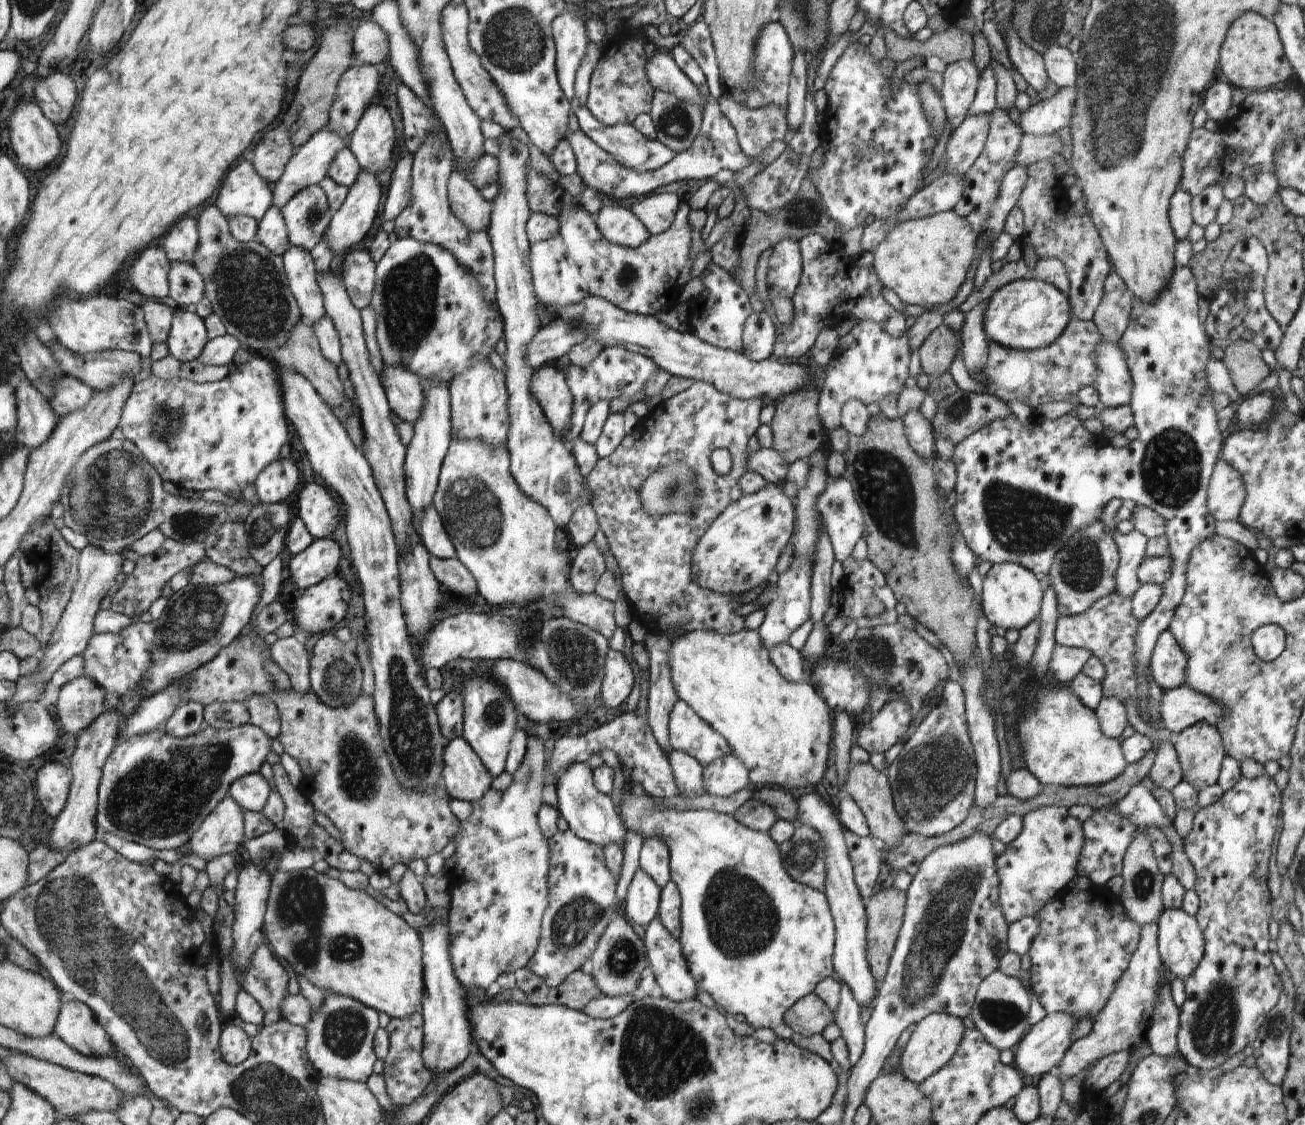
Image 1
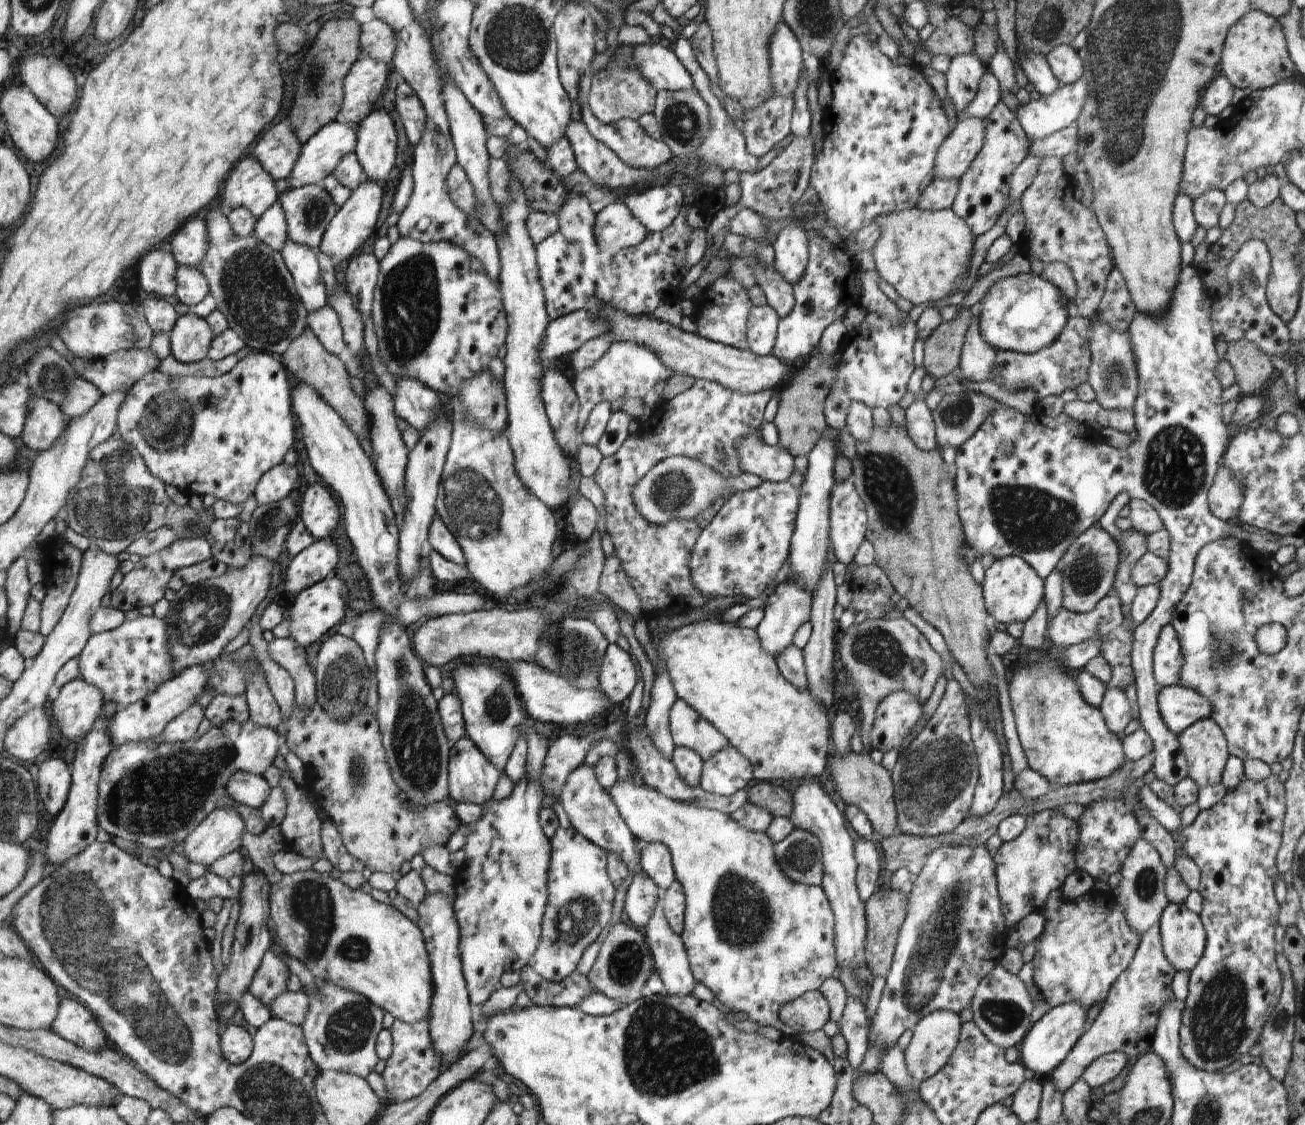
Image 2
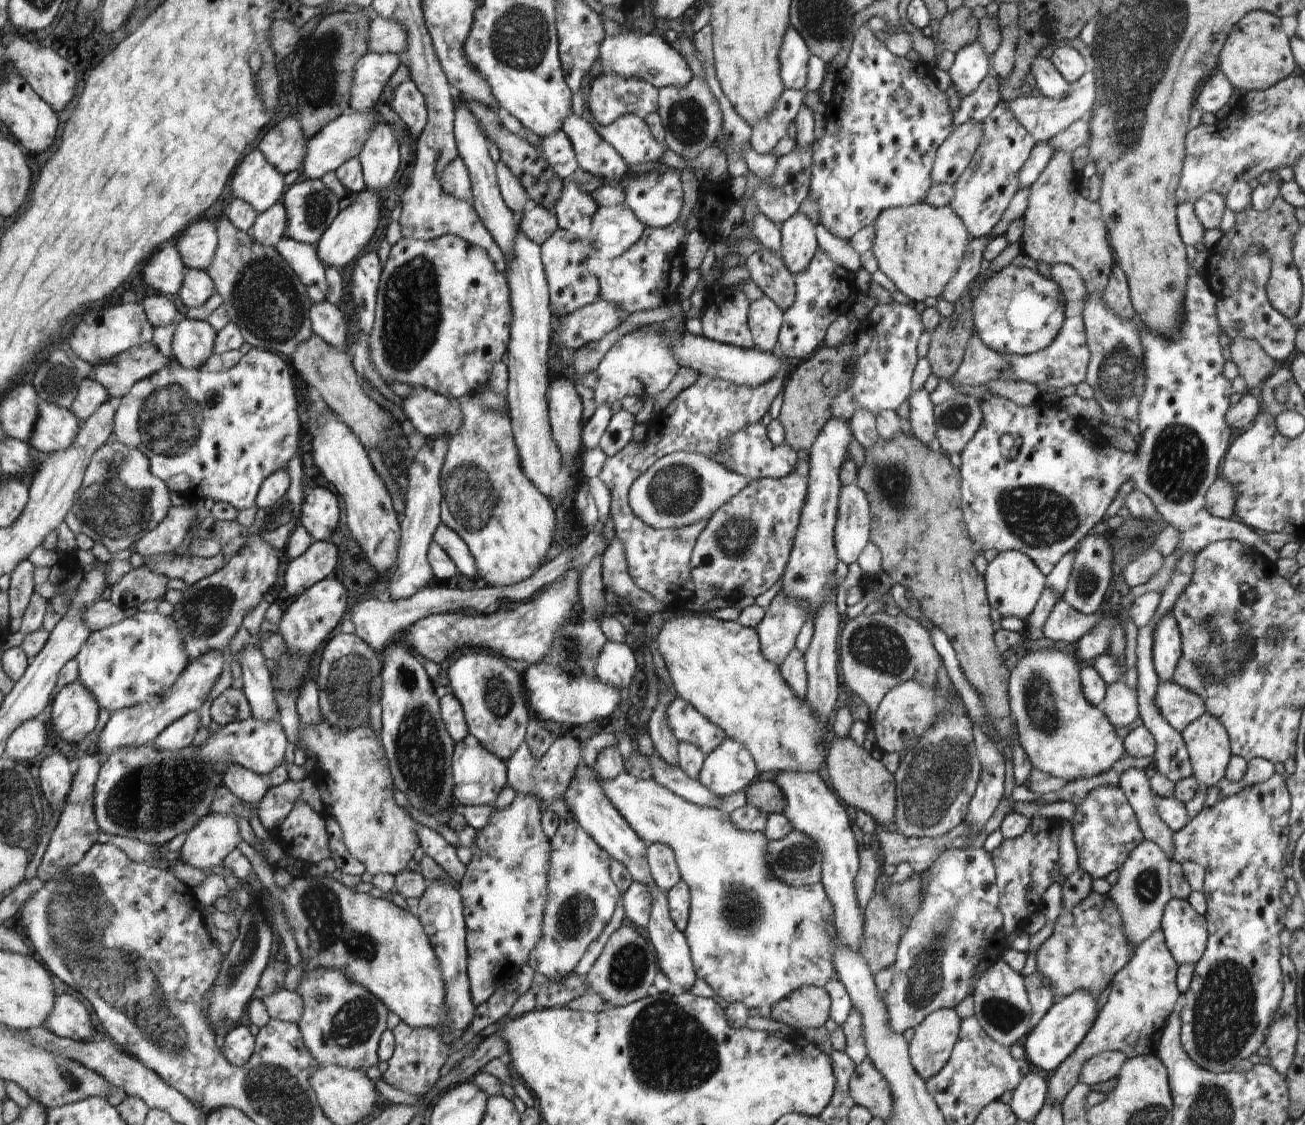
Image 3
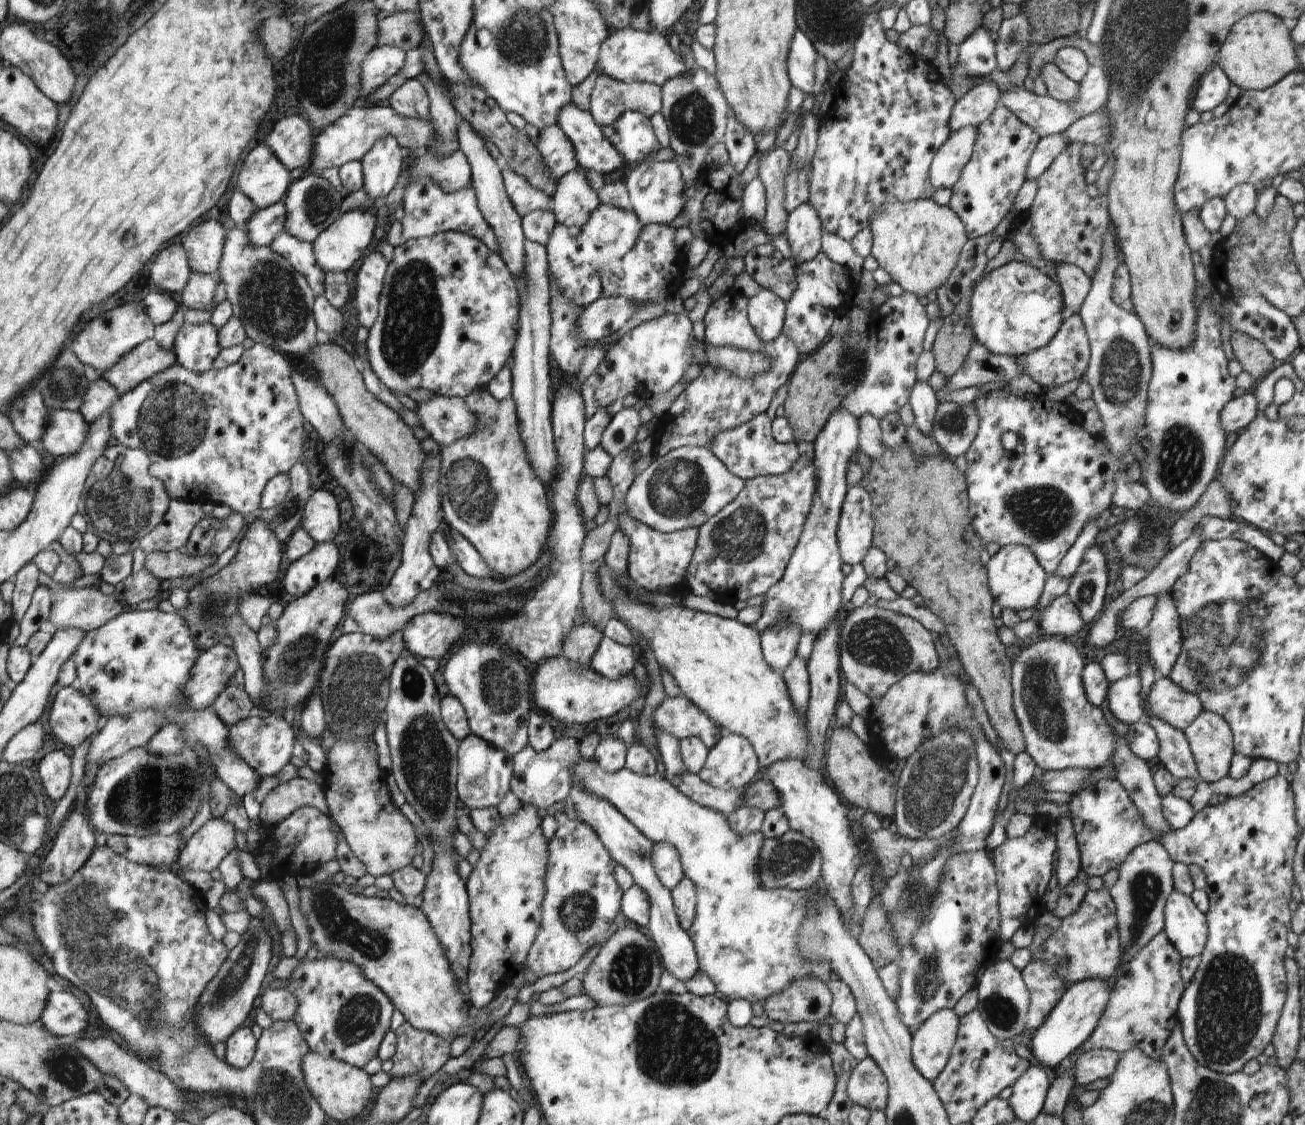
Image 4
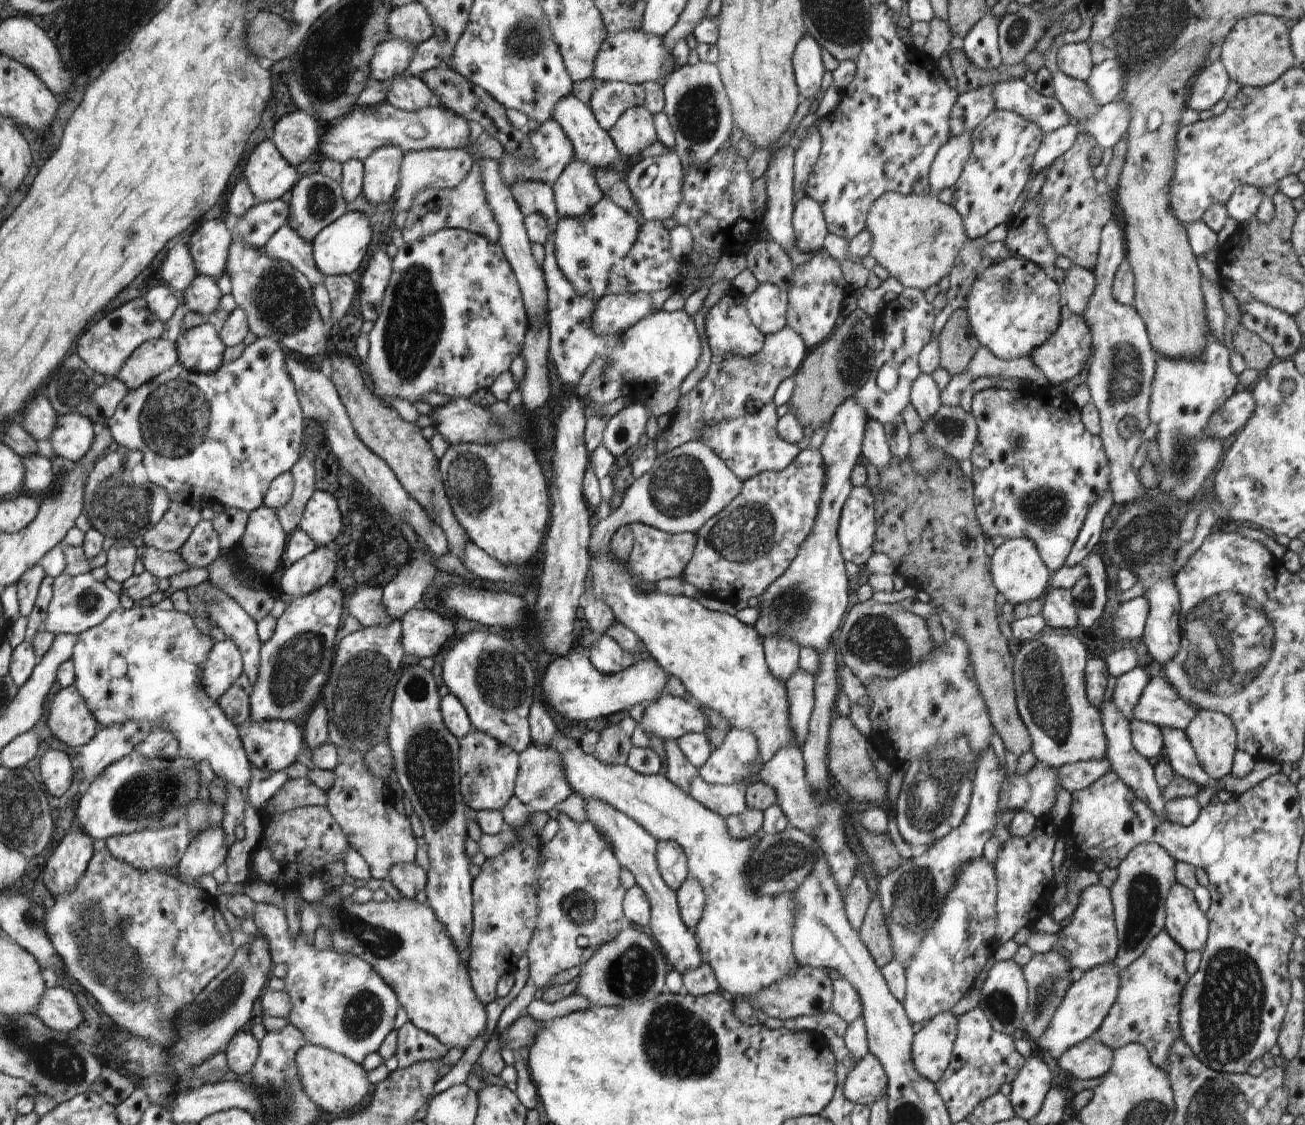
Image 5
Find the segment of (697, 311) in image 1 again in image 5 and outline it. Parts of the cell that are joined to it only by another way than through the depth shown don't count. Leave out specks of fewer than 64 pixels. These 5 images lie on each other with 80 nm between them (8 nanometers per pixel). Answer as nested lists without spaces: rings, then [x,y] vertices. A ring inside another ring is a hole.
[[[733,287],[725,295],[714,299],[714,306],[709,308],[705,318],[705,333],[713,354],[712,361],[735,355],[753,357],[762,350],[765,336],[752,324],[746,303],[747,297]]]

